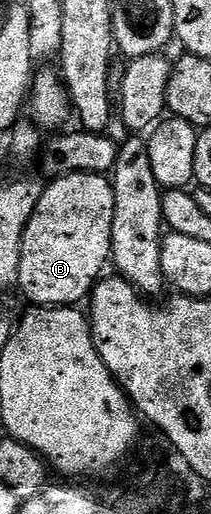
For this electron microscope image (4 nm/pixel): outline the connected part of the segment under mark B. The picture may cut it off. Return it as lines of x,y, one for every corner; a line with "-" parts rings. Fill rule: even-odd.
75,172
69,176
55,177
45,187
42,198
38,198
36,213
30,218
30,222
24,231
24,237
20,243
20,269
18,270
18,289
29,300
32,306
76,306
80,299
87,297
98,281
105,275
104,267
109,267
112,258
112,227
114,226
114,190
112,181
107,175
99,176
93,172

